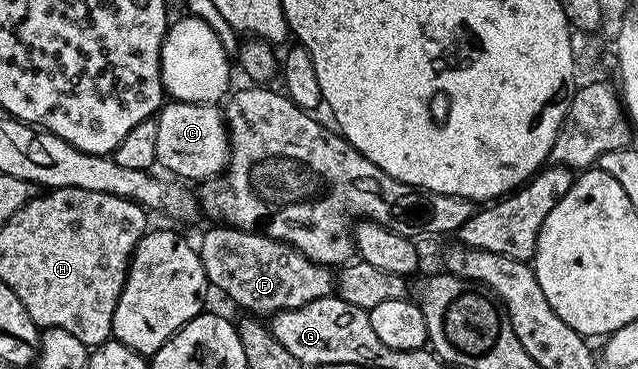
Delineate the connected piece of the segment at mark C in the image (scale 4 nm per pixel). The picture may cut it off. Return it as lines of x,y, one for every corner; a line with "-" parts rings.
169,99
162,104
156,118
159,132
155,155
157,165
165,168
166,174
189,183
200,183
224,174
229,165
229,131
225,114
216,104
204,105

